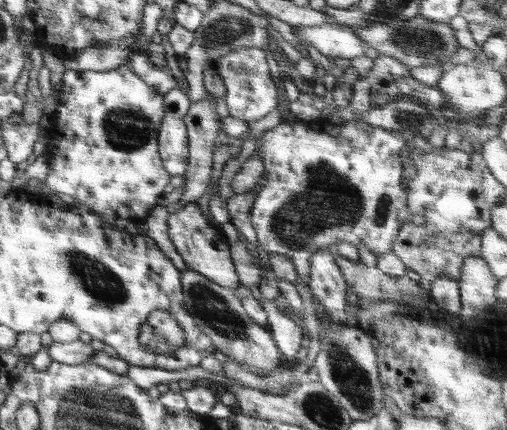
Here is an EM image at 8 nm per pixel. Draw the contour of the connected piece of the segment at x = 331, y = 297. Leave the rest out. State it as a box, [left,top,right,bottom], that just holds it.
[308,249,347,313]

